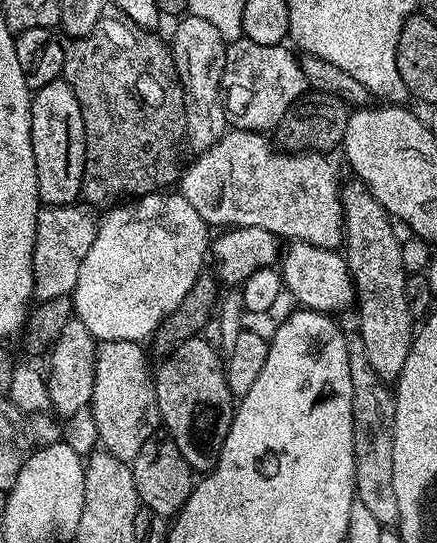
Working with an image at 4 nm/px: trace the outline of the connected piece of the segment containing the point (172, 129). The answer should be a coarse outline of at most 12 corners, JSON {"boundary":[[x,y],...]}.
{"boundary":[[102,17],[65,46],[84,205],[183,173],[172,49]]}

